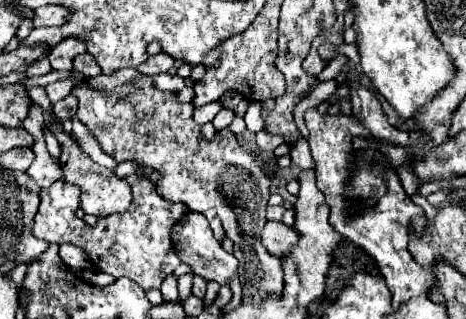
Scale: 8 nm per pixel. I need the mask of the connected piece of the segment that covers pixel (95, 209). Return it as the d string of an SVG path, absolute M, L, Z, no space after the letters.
M51 124L51 130L55 132L55 138L61 144L61 166L63 166L63 174L65 180L79 186L81 188L81 202L79 206L83 208L85 214L93 214L93 216L109 216L113 212L125 212L131 204L131 188L127 184L125 178L115 176L115 172L95 164L79 146L75 140L69 138L69 134L65 134L61 128L57 128L55 124Z

